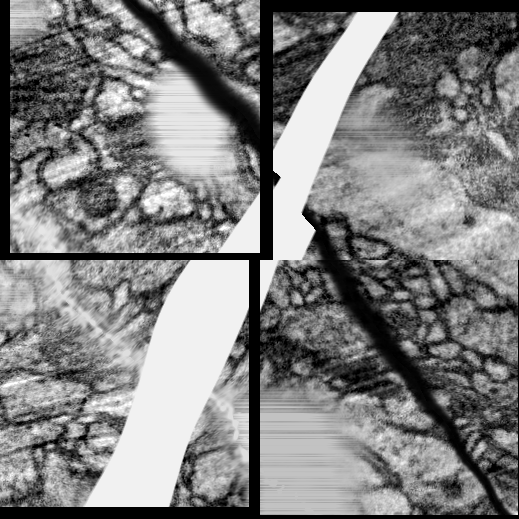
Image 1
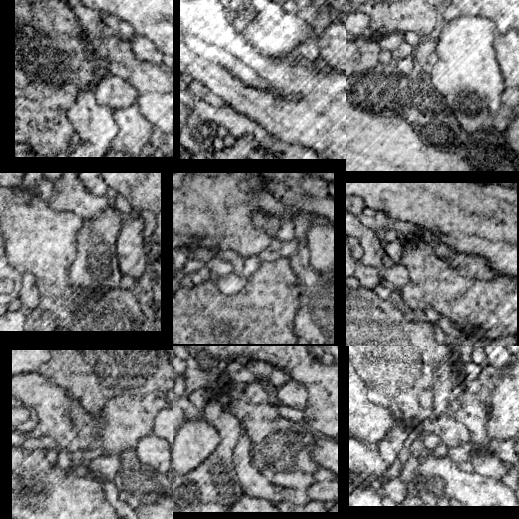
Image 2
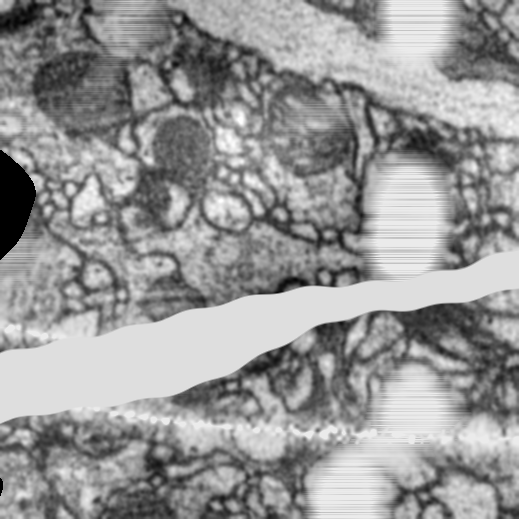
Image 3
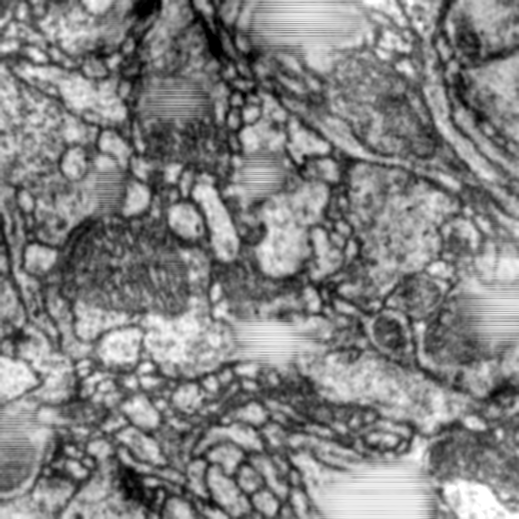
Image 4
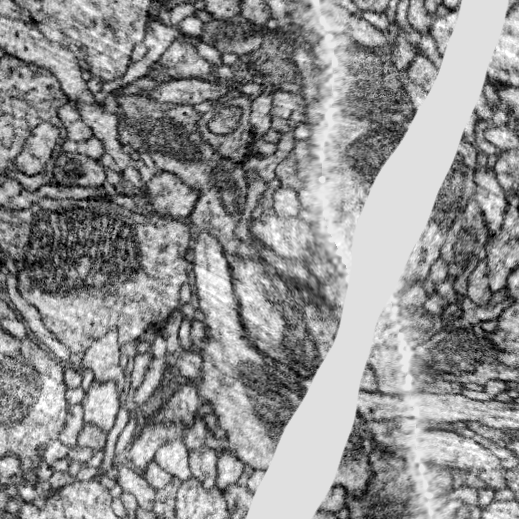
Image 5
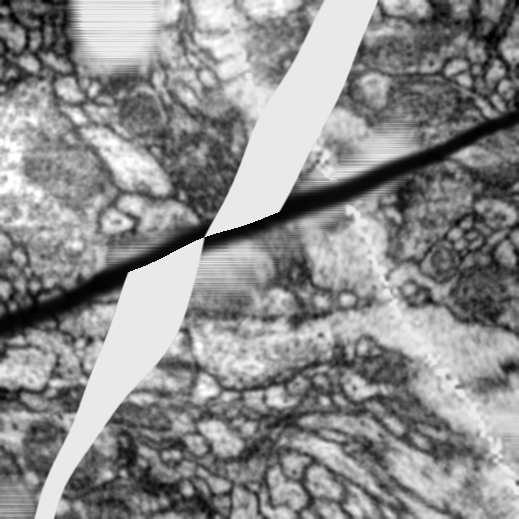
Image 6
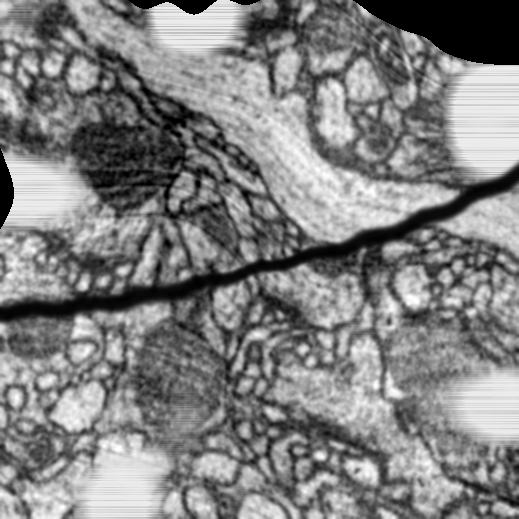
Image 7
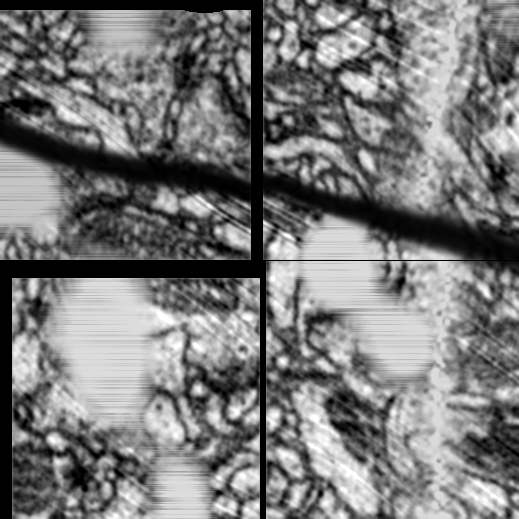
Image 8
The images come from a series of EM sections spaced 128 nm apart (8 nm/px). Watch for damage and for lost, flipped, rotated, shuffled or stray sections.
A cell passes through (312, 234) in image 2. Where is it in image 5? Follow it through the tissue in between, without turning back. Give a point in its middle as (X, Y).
(283, 238)

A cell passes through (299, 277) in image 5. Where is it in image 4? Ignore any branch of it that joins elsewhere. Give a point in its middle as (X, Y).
(392, 333)

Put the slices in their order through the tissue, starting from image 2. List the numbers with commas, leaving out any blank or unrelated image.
2, 7, 1, 3, 6, 4, 8, 5

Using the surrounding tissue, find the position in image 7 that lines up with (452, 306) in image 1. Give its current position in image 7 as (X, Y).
(506, 284)

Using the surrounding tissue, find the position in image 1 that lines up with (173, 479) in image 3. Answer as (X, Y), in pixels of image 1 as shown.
(2, 419)

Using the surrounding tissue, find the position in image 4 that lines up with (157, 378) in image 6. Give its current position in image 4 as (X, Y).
(106, 370)

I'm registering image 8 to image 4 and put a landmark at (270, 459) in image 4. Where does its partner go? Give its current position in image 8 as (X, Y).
(302, 469)

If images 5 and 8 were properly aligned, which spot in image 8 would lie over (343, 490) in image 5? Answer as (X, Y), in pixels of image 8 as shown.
(348, 491)

